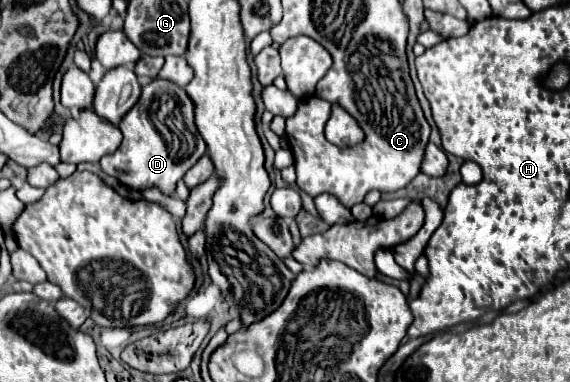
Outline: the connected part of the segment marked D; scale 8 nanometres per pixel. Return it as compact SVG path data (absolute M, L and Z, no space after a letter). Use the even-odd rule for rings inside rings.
M162 79L150 81L140 95L140 103L136 103L124 117L124 123L120 123L124 135L122 145L116 153L100 159L100 169L130 189L142 191L156 187L164 195L174 195L176 183L206 153L206 143L200 139L192 115L182 111L186 107L192 107L192 103L184 89Z

